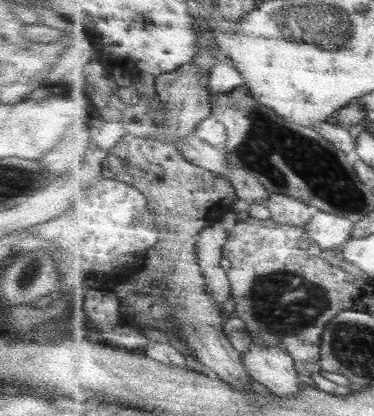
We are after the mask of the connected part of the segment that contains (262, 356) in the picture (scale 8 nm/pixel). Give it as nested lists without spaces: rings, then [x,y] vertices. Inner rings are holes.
[[[253,341],[244,358],[252,378],[264,384],[270,392],[289,396],[305,389],[296,360],[287,349]]]

